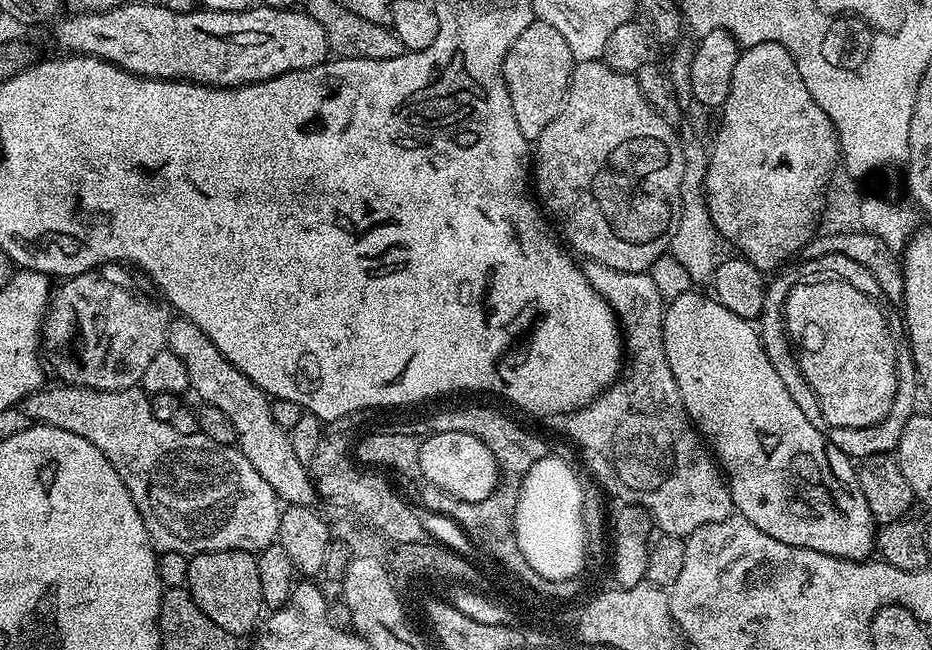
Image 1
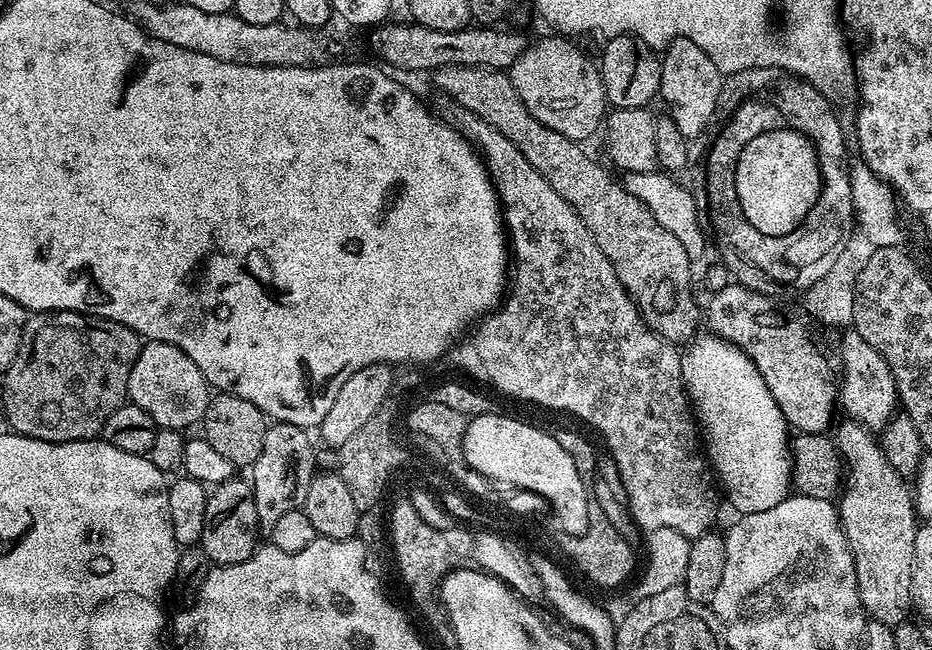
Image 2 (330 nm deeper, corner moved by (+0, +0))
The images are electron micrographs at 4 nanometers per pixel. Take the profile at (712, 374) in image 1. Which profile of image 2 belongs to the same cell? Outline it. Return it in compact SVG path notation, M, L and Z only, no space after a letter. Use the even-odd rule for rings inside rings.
M697 334L693 336L687 347L683 349L680 357L680 374L688 393L690 407L694 413L695 419L698 421L699 427L702 429L702 444L706 449L706 459L710 465L711 471L718 477L718 484L722 489L723 495L724 492L728 495L728 500L737 508L735 510L737 513L765 512L766 510L770 510L773 506L778 506L778 502L782 502L790 495L790 489L792 488L790 429L786 418L782 414L782 410L778 410L778 402L774 402L774 394L770 394L770 390L766 387L766 381L763 380L762 374L758 374L758 366L754 366L754 362L750 362L748 355L738 346L726 342L721 336L715 334L707 335L708 336Z

